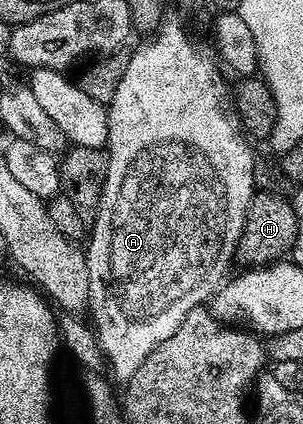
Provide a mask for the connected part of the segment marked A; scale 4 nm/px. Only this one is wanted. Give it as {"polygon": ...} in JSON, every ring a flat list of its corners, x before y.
{"polygon":[[166,18,146,43,138,45,131,51,127,61,127,69,119,81,119,89,115,89,115,97,107,104,109,113,109,141,107,144,107,173,101,186,101,196,97,206,97,214,91,220,93,232,89,235,89,247,84,248,87,261,87,281,89,282,88,318,97,340,97,350,107,360,107,371,118,379,121,385,129,382,135,369,143,365,145,358,191,313,212,299,214,291,226,282,225,270,229,262,234,262,237,253,237,242,245,228,245,218,255,194,253,187,253,151,248,147,246,136,243,134,238,120,231,114,227,106,227,87,221,80,222,68,212,50,204,51,199,44,193,43,191,36,185,32,185,27,177,19]]}

